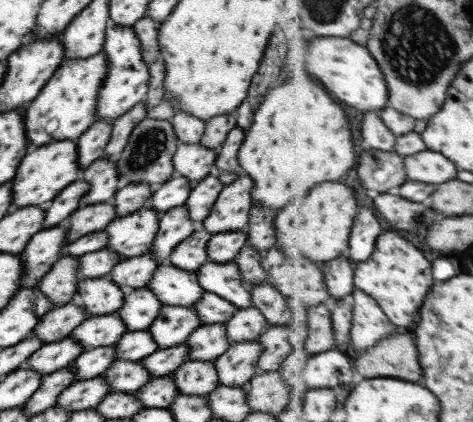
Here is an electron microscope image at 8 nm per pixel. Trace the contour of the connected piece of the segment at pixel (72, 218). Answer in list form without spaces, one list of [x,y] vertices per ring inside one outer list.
[[[111,202],[75,209],[64,222],[67,234],[64,238],[64,246],[60,250],[60,257],[66,255],[66,246],[70,242],[91,232],[104,231],[107,224],[113,221],[115,217],[115,209]]]

